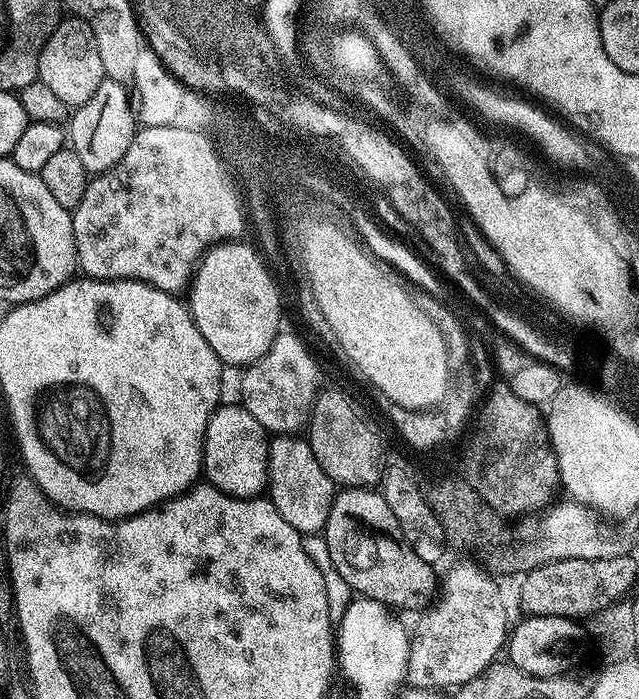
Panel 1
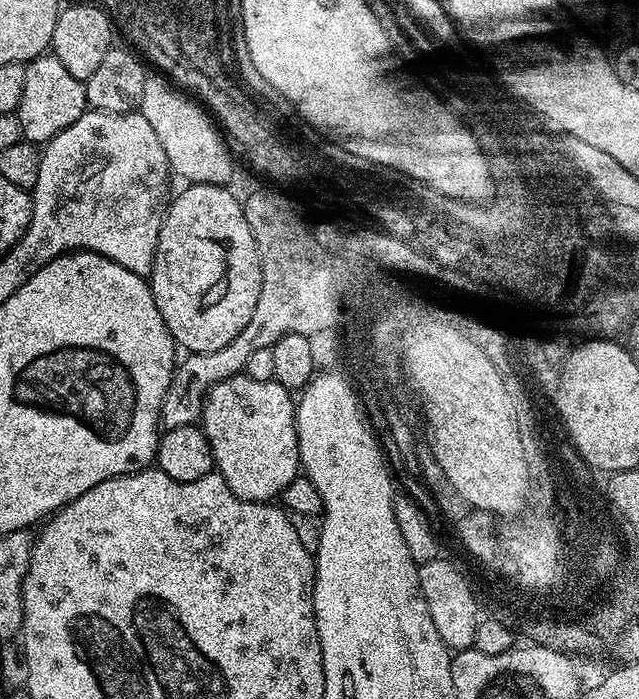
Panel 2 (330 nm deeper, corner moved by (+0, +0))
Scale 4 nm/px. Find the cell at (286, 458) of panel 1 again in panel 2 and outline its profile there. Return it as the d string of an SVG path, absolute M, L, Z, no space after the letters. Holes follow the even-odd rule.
M251 374L231 376L208 392L202 427L212 442L214 464L232 493L244 500L271 501L301 475L296 404L289 385Z

